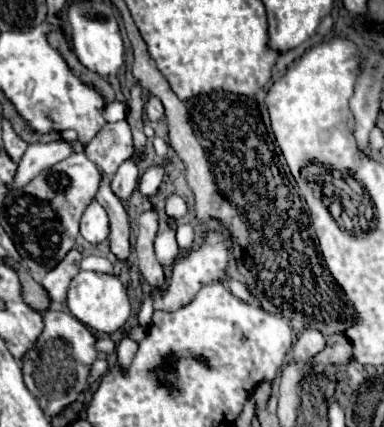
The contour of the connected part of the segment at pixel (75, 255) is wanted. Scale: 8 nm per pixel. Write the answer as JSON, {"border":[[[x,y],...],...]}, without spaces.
{"border":[[[72,248],[66,254],[66,258],[62,258],[62,262],[44,276],[42,286],[48,290],[52,300],[56,300],[56,302],[66,300],[66,288],[68,288],[70,280],[74,278],[74,274],[80,270],[80,266],[78,266],[80,258],[82,258],[82,254],[76,248]]]}

